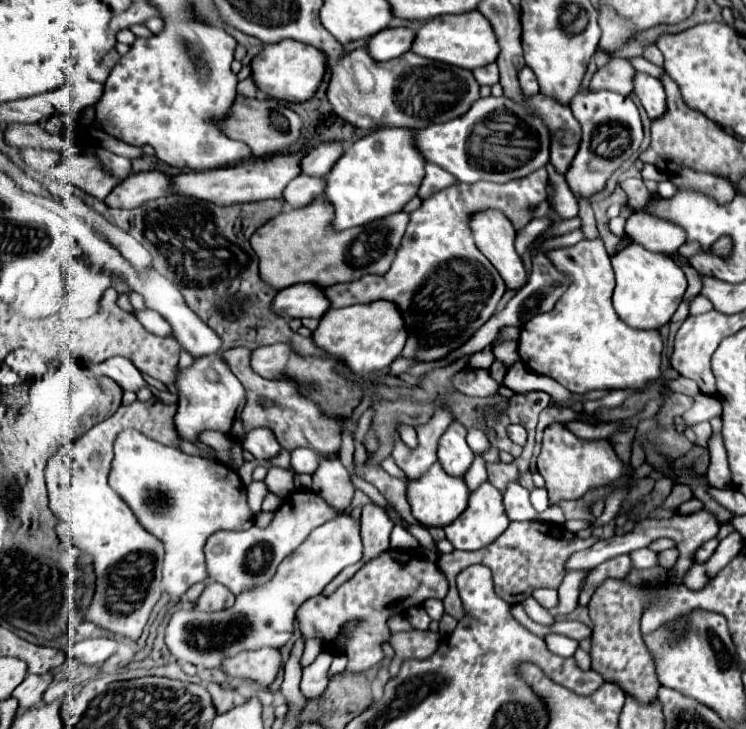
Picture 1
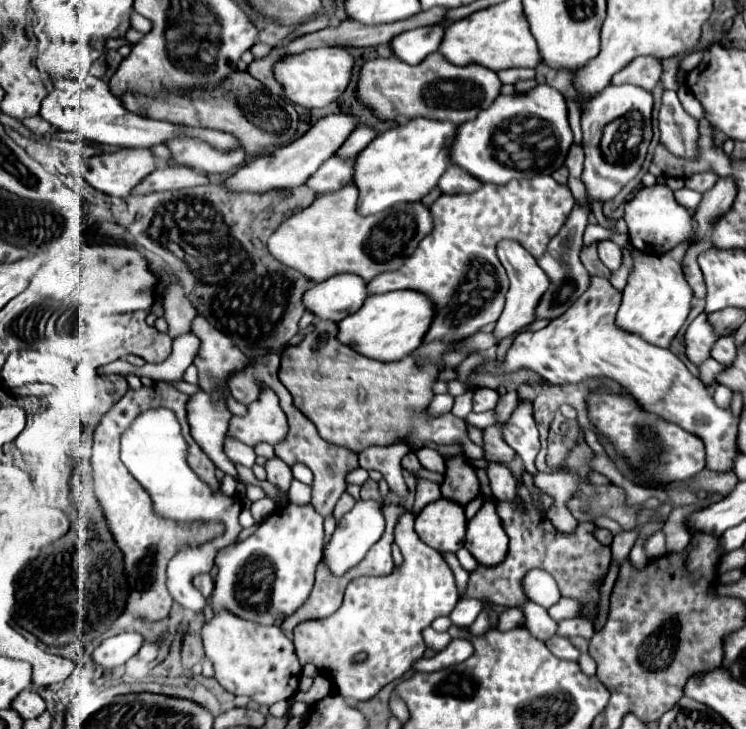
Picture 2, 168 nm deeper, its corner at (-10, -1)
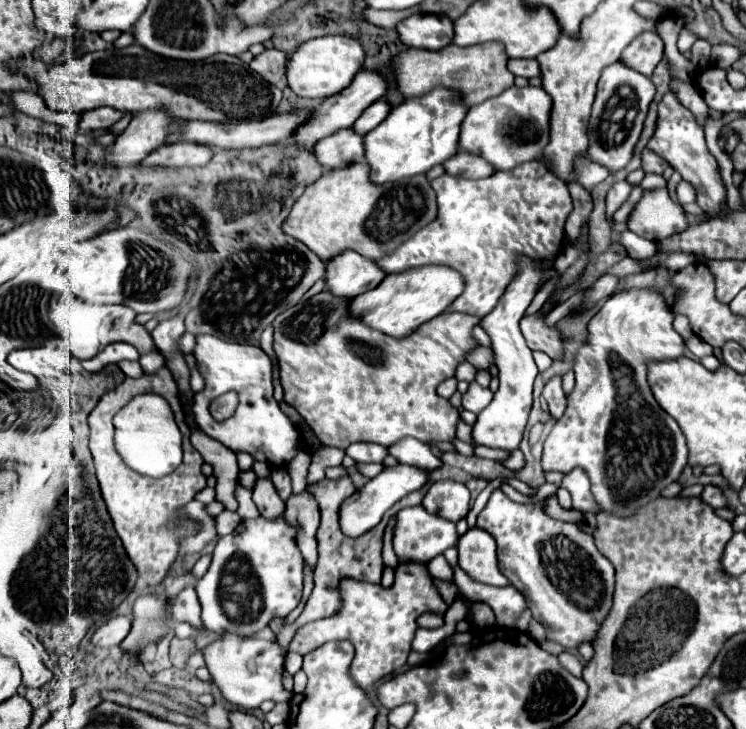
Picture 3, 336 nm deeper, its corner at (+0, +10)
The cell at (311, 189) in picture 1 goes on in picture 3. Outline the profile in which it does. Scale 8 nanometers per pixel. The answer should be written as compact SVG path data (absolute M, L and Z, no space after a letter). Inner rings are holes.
M352 128L338 130L332 136L318 140L318 144L314 146L314 152L322 168L328 168L328 170L346 168L348 164L354 164L354 162L364 162L362 136L358 136Z

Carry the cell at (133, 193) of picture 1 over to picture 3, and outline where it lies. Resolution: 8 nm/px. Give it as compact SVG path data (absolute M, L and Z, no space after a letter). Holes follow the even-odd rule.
M176 142L176 144L164 144L156 148L156 152L148 154L140 164L142 166L170 166L170 168L192 168L192 166L204 166L212 158L212 150L202 144L190 144L190 142Z

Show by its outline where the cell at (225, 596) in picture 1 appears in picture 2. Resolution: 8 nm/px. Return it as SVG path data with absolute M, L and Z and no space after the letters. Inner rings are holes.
M218 613L202 627L206 659L214 665L214 679L232 695L246 695L258 705L274 705L298 691L302 665L294 655L292 641L280 627L258 627L236 615Z

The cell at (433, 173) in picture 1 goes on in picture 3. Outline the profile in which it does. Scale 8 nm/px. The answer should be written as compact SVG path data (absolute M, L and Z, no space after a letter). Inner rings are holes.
M458 150L452 158L444 162L444 170L450 176L464 176L464 178L486 178L494 174L494 168L486 160L462 150Z

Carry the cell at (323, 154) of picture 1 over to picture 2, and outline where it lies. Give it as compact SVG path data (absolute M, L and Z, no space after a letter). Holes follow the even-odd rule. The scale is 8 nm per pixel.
M358 127L348 139L346 139L346 143L340 147L340 151L338 151L338 155L342 155L342 157L356 157L374 137L378 135L378 131L374 129L374 127Z

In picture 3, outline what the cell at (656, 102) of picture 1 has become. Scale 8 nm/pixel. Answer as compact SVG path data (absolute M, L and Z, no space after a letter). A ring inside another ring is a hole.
M666 92L658 104L658 122L656 122L654 136L648 142L648 148L654 150L664 160L668 160L672 164L672 168L682 174L684 180L688 180L696 186L698 204L704 212L718 212L720 204L726 200L726 188L716 172L718 162L708 152L706 140L704 140L704 130L696 124L694 114L688 108L684 108L672 92Z

